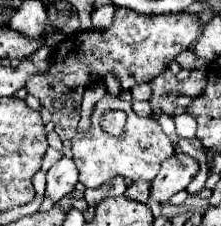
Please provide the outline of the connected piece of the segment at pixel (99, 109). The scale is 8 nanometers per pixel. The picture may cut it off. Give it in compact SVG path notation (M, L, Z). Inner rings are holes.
M105 95L95 103L89 131L77 133L73 137L71 149L73 149L73 161L77 163L77 169L79 169L79 181L91 189L101 187L105 181L117 175L131 181L153 181L153 177L159 173L161 163L175 153L173 143L163 133L155 117L137 117L131 109L131 103L125 103L121 97L111 97L111 95ZM109 109L121 109L127 113L125 133L121 137L113 137L99 127L99 115L103 115Z

